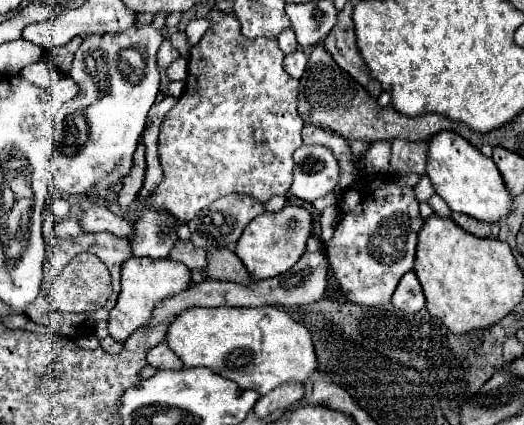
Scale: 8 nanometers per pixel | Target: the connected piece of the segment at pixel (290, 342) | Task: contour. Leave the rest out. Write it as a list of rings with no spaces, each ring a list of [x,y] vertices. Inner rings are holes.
[[[277,306],[187,308],[169,324],[165,342],[185,366],[205,366],[257,394],[267,394],[287,380],[305,382],[317,366],[309,330]]]

